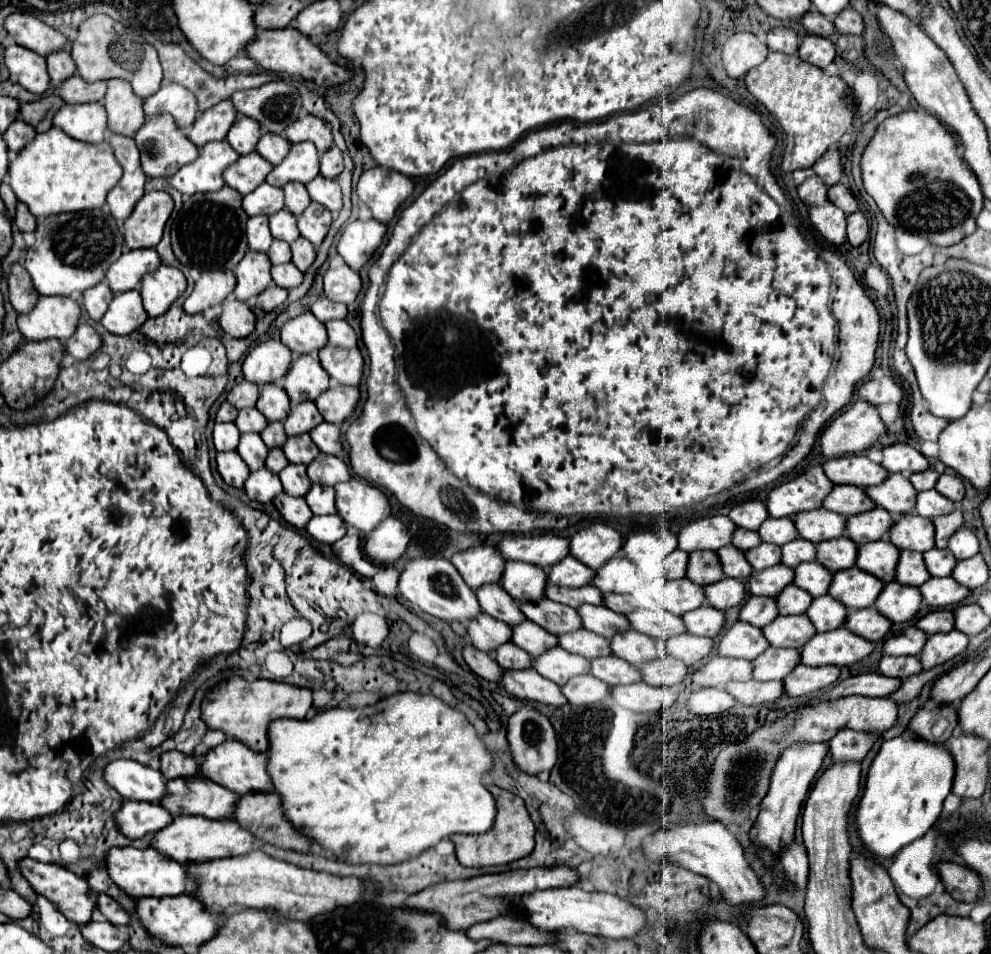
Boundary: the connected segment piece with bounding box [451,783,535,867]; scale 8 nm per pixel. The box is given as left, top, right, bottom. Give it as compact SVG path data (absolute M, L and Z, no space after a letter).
M487 783L487 789L491 791L491 795L495 797L497 803L497 815L495 815L495 823L489 829L489 833L481 833L481 835L457 835L451 837L451 841L455 843L455 855L459 859L461 865L465 867L489 867L489 865L505 865L511 861L517 861L525 855L529 855L535 847L533 835L535 835L535 825L525 809L525 803L521 801L521 797L499 789L493 783Z

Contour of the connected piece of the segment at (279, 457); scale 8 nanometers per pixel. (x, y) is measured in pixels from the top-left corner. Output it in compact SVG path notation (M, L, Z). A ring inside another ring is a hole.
M271 449L271 451L269 451L269 455L267 455L267 469L269 469L271 473L279 473L281 469L285 469L287 463L289 463L289 461L287 461L285 453L281 453L281 449Z

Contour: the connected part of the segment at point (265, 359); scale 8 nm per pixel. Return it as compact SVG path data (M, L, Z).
M269 339L259 343L243 361L243 375L255 385L267 385L269 381L279 381L289 371L293 353L279 341Z

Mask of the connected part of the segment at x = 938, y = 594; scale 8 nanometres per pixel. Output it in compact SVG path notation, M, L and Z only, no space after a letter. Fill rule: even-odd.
M931 577L919 589L923 593L923 601L931 607L955 607L971 595L971 589L965 589L953 577Z

